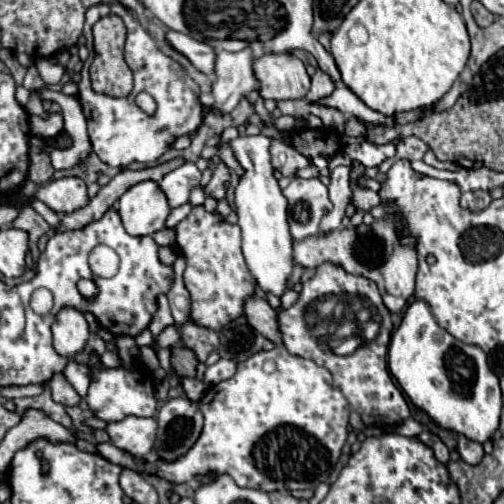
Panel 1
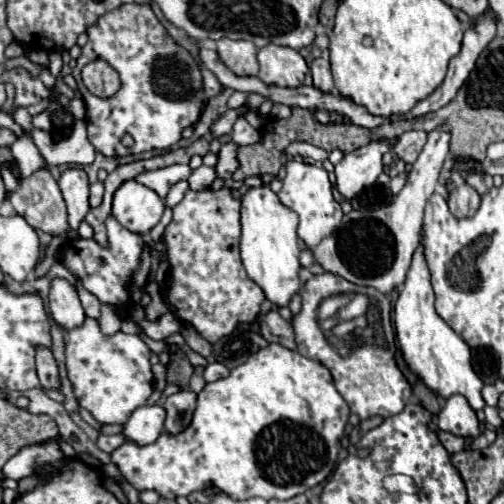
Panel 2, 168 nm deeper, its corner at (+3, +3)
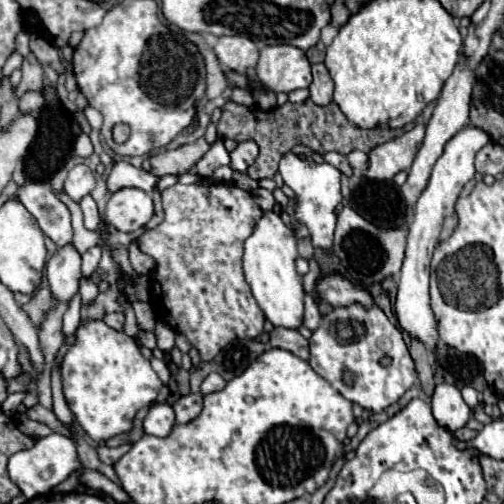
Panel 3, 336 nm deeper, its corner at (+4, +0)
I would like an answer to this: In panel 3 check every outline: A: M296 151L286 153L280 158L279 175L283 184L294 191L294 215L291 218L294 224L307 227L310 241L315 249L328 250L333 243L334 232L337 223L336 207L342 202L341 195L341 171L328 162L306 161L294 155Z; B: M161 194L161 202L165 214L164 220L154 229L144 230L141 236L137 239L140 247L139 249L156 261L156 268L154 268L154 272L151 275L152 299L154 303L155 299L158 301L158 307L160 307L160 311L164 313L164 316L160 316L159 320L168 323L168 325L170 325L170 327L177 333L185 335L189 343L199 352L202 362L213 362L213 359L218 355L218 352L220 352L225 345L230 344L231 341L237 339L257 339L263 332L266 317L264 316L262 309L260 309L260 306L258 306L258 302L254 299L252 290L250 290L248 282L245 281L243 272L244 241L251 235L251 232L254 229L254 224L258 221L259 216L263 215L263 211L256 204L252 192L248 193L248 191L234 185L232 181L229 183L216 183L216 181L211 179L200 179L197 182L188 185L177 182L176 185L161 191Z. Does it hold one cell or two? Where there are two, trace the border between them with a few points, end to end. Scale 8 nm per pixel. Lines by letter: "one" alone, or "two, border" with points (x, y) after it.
A: one
B: one

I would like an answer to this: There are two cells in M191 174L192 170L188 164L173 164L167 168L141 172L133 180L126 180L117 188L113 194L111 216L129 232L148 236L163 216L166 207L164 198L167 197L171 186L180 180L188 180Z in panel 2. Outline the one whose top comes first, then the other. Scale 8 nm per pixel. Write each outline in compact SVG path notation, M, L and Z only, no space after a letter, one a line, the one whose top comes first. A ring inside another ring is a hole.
M173 164L167 168L141 172L133 180L147 186L164 199L173 184L180 180L188 180L191 174L192 170L188 164Z
M126 180L113 194L111 216L129 232L148 236L165 207L164 199L156 192L135 180Z

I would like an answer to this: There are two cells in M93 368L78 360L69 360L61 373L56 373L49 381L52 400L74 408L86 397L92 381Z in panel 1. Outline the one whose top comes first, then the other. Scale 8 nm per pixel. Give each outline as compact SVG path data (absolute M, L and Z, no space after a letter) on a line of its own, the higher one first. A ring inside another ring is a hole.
M69 360L62 374L66 381L76 389L80 397L85 398L92 381L93 368L87 364L81 364L78 360Z
M56 373L49 381L52 394L52 400L65 405L67 408L74 408L82 401L82 397L78 395L76 389L66 381L64 374Z

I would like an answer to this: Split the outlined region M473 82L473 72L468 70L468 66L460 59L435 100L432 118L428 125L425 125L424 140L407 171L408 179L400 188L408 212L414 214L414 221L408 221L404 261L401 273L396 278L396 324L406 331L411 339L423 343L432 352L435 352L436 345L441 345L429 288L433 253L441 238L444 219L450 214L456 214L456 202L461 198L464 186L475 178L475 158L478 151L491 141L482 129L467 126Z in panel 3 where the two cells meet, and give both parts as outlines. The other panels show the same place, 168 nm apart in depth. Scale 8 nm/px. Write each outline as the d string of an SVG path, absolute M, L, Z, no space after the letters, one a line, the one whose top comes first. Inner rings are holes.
M460 59L459 63L456 64L454 72L452 72L452 75L450 75L450 78L446 81L444 87L442 87L437 100L435 100L436 105L434 111L432 111L432 118L428 121L428 125L425 125L424 140L414 156L412 166L410 166L407 171L408 179L406 179L406 183L400 188L408 212L413 210L420 195L422 195L428 186L431 171L436 164L436 161L442 157L446 143L448 143L460 129L464 129L464 127L467 126L467 123L469 122L473 82L473 72L468 70L468 66Z
M465 126L460 129L444 147L442 157L436 161L430 181L425 191L420 195L411 211L414 221L408 221L407 244L401 273L397 276L396 303L394 303L397 325L401 327L411 339L417 340L435 352L439 340L438 321L432 311L429 281L431 279L430 266L433 253L441 238L444 219L450 214L456 214L455 206L464 186L475 178L475 158L485 145L491 141L490 137L477 127Z

